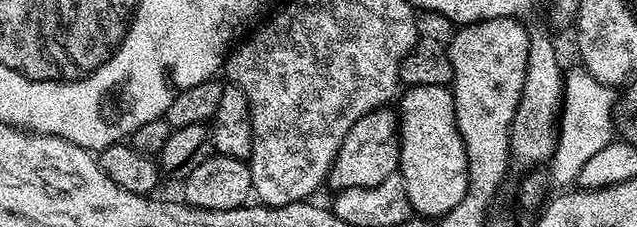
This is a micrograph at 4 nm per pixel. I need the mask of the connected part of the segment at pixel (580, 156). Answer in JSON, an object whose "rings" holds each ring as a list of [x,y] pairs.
{"rings":[[[584,67],[579,68],[579,73],[565,74],[558,146],[548,162],[549,178],[555,186],[573,186],[577,182],[584,163],[588,163],[588,159],[592,159],[596,151],[608,147],[611,141],[615,140],[615,104],[615,90],[611,86],[601,85]]]}

